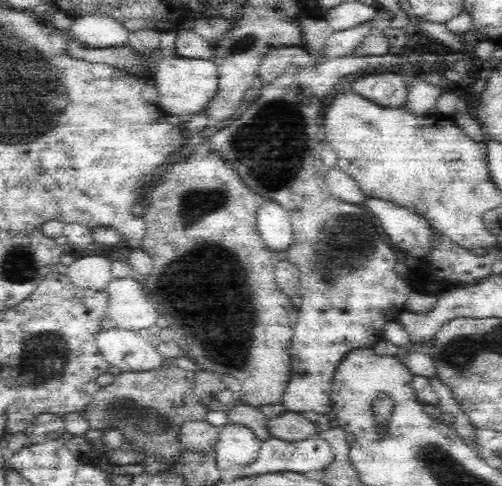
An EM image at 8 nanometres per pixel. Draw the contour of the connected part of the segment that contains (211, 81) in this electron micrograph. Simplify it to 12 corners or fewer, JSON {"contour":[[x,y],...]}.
{"contour":[[178,57],[163,58],[150,79],[170,116],[204,112],[218,92],[214,60]]}

